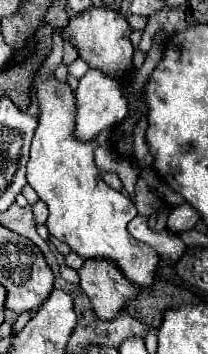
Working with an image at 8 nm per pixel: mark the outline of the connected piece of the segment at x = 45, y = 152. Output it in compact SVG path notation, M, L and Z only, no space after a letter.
M54 76L36 80L36 86L40 100L40 124L30 146L26 180L50 210L46 222L48 232L68 244L72 252L84 260L106 258L116 264L132 284L152 288L158 254L132 238L126 230L126 224L138 214L136 206L130 198L106 186L94 164L94 148L98 148L98 144L108 146L110 130L104 130L94 142L78 142L74 138L74 94L70 92L70 86L58 82Z

